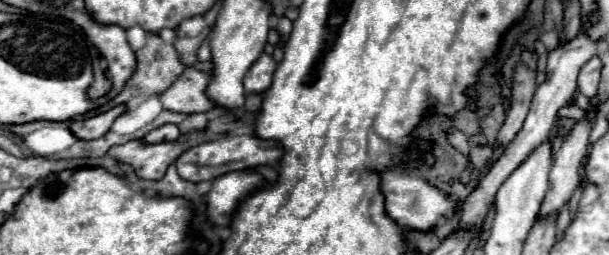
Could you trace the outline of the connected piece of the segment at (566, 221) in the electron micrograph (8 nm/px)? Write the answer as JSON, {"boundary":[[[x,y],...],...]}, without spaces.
{"boundary":[[[566,203],[566,207],[562,207],[562,211],[560,211],[560,215],[558,215],[558,231],[556,231],[556,237],[558,237],[558,239],[562,239],[562,233],[564,233],[564,229],[570,225],[570,221],[572,221],[572,211],[570,211],[570,207],[568,207],[568,203]]]}

